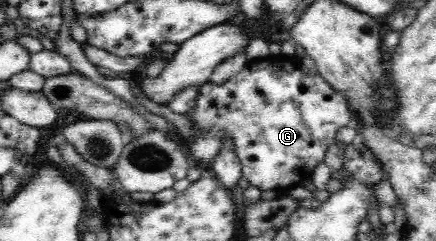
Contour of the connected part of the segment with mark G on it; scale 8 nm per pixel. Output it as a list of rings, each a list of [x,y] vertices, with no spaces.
[[[279,53],[263,59],[248,60],[236,75],[230,76],[224,83],[203,83],[198,87],[196,105],[184,116],[192,122],[193,129],[198,133],[191,140],[184,140],[184,151],[192,166],[202,173],[208,173],[222,147],[232,143],[244,179],[260,192],[274,191],[279,197],[281,193],[290,193],[304,186],[315,167],[325,163],[330,145],[337,141],[338,130],[350,126],[352,113],[346,97],[327,85],[319,72],[305,72],[296,56]]]

